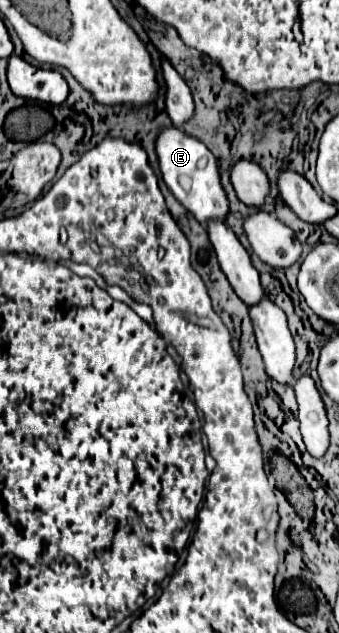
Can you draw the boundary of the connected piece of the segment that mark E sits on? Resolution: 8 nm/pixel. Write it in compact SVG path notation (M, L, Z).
M171 125L171 127L161 127L157 141L155 141L155 151L159 157L159 169L165 185L171 189L175 199L195 215L199 223L205 223L209 219L225 219L229 211L229 201L225 197L225 191L219 181L219 167L217 159L213 153L201 143L197 137L185 133L183 129Z

